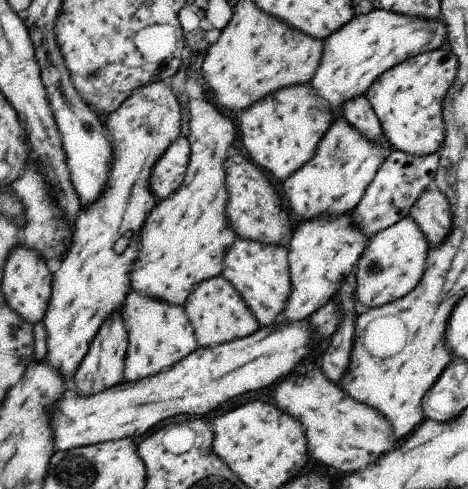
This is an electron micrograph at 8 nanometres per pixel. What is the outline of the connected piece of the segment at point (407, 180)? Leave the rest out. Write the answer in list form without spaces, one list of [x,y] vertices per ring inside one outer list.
[[[391,150],[387,160],[383,162],[381,170],[377,172],[375,180],[369,184],[367,192],[351,212],[353,224],[363,230],[369,238],[377,232],[383,232],[385,228],[397,224],[401,218],[409,216],[409,210],[413,202],[425,192],[427,188],[433,186],[435,172],[439,166],[439,154],[429,154],[429,156],[409,156],[399,150]]]

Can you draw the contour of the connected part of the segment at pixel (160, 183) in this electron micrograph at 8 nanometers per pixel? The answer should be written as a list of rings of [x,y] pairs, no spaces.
[[[179,136],[157,160],[153,174],[149,178],[157,202],[169,198],[173,192],[177,192],[177,188],[181,188],[181,184],[185,182],[189,160],[191,160],[191,144],[187,138]]]

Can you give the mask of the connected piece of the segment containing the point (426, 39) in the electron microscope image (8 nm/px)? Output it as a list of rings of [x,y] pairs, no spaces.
[[[371,10],[365,16],[355,14],[349,24],[323,40],[323,58],[311,86],[313,90],[317,88],[317,96],[321,94],[333,106],[333,112],[339,112],[339,118],[343,118],[341,108],[345,102],[363,96],[381,74],[389,72],[389,68],[435,48],[439,50],[439,46],[447,40],[445,28],[443,20],[405,16],[389,10]]]

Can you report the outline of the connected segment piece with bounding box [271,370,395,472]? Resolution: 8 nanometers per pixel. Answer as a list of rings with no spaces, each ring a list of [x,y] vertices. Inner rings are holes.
[[[321,370],[289,374],[275,386],[271,398],[275,398],[275,406],[279,410],[291,414],[303,424],[313,458],[339,472],[365,468],[381,454],[393,450],[395,440],[389,420],[381,416],[381,412],[349,398],[349,394],[341,386],[335,386]]]

